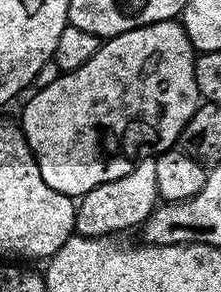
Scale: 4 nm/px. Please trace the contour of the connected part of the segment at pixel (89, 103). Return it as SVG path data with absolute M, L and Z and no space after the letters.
M136 27L127 33L116 35L113 39L104 40L101 48L95 53L95 57L91 57L91 61L87 61L87 65L79 65L79 69L58 74L56 76L58 79L53 79L46 87L39 88L26 101L25 112L21 115L19 126L25 133L25 139L29 143L29 148L33 151L33 156L37 158L39 173L43 173L43 181L47 181L47 185L51 185L51 189L70 197L80 197L91 189L95 189L95 185L103 185L107 181L127 177L127 173L131 173L134 163L139 158L137 147L145 147L144 154L146 156L157 157L160 156L160 151L171 150L180 140L187 121L191 121L191 117L197 112L197 108L202 102L199 89L195 85L195 65L197 60L192 54L189 54L190 56L185 55L183 48L176 47L171 36L153 35L153 33L155 33L153 27Z

